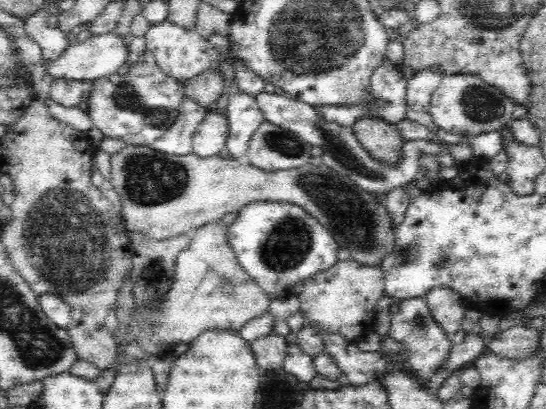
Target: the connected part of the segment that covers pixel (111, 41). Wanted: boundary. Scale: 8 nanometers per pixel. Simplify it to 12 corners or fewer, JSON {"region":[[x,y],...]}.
{"region":[[115,33],[74,41],[57,61],[55,79],[88,84],[111,77],[129,51]]}

